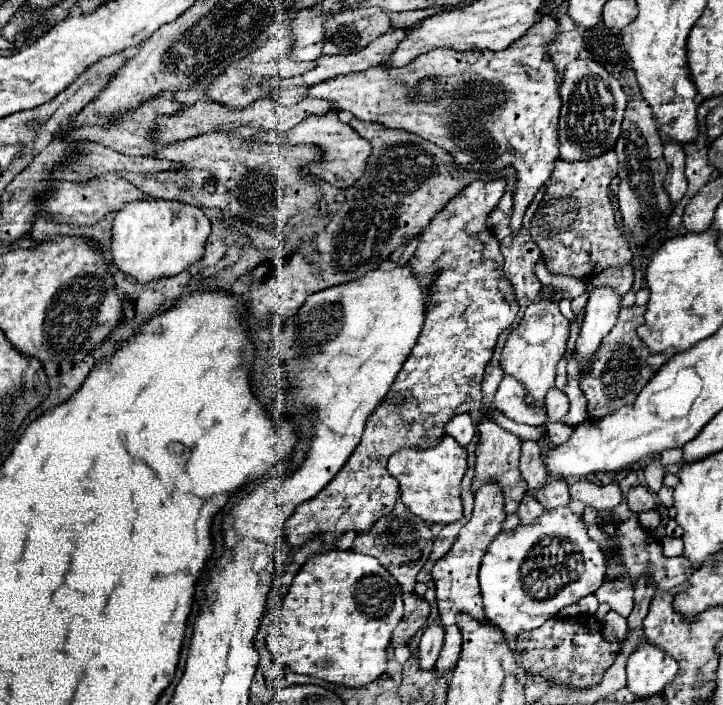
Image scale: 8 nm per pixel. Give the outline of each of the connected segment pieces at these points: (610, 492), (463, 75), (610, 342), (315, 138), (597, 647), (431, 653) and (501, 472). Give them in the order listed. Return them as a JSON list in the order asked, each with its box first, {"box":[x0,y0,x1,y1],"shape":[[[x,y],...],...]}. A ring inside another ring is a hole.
[{"box":[569,480,621,510],"shape":[[[577,480],[569,486],[569,494],[573,500],[581,500],[583,504],[589,504],[597,510],[609,510],[621,502],[621,490],[617,482],[597,486],[589,480]]]},{"box":[307,14,561,232],"shape":[[[551,14],[541,16],[525,36],[501,52],[449,52],[437,48],[403,68],[377,66],[315,84],[307,96],[331,100],[339,110],[347,110],[359,120],[419,134],[451,152],[453,160],[469,172],[493,174],[507,166],[515,168],[517,188],[509,226],[519,232],[527,206],[551,178],[553,164],[559,158],[557,120],[561,98],[555,82],[557,72],[545,52],[557,36],[555,30],[557,20]],[[423,80],[437,80],[435,96],[429,100],[411,98],[413,88]]]},{"box":[581,306,677,420],"shape":[[[631,306],[631,308],[621,308],[617,324],[613,330],[601,340],[599,350],[595,352],[593,360],[589,362],[589,368],[585,368],[585,376],[581,378],[581,390],[587,398],[587,412],[589,418],[597,420],[601,416],[607,416],[627,404],[633,404],[643,386],[655,376],[655,372],[677,352],[677,350],[667,350],[659,354],[651,354],[649,348],[641,342],[637,336],[637,328],[645,322],[643,318],[645,306]]]},{"box":[255,112,371,190],"shape":[[[329,112],[325,116],[309,116],[285,134],[273,134],[271,130],[259,132],[259,136],[255,140],[269,142],[269,144],[293,144],[293,146],[295,144],[315,144],[315,146],[319,146],[323,150],[323,162],[311,164],[307,170],[341,190],[353,188],[353,184],[357,184],[357,180],[365,172],[367,158],[371,156],[371,142],[361,138],[349,124],[343,124],[335,112]]]},{"box":[517,614,621,688],"shape":[[[579,614],[571,618],[553,618],[547,620],[541,628],[535,628],[533,632],[523,632],[517,638],[517,650],[521,656],[523,668],[533,674],[541,676],[557,686],[575,686],[575,688],[591,688],[597,686],[605,674],[605,670],[615,662],[617,654],[621,652],[619,642],[607,642],[601,636],[601,622],[595,616]],[[565,624],[569,626],[569,632],[573,634],[573,642],[581,644],[581,648],[591,648],[595,654],[565,654]]]},{"box":[419,620,445,668],"shape":[[[439,620],[431,622],[423,636],[421,636],[421,644],[419,644],[419,662],[423,668],[433,668],[437,658],[439,658],[439,652],[443,648],[443,640],[445,640],[445,628]]]},{"box":[473,414,527,503],"shape":[[[485,414],[479,422],[479,444],[477,444],[477,464],[475,464],[477,474],[473,488],[477,490],[481,484],[497,480],[503,488],[504,503],[510,501],[520,503],[521,496],[527,492],[527,484],[519,472],[519,450],[521,450],[521,438],[507,432],[505,428],[495,424],[489,414]]]}]

